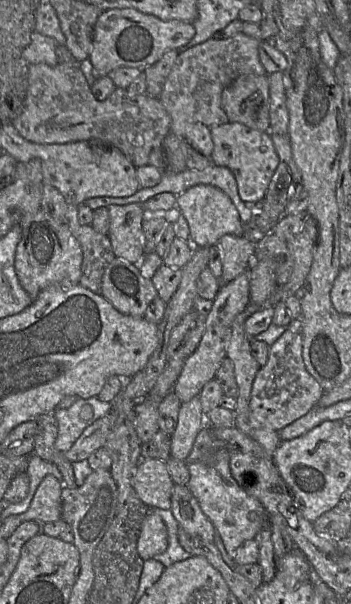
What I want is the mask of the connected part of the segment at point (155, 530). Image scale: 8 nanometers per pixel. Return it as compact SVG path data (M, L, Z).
M149 512L144 518L137 541L137 552L145 561L163 554L168 547L167 528L160 516Z

